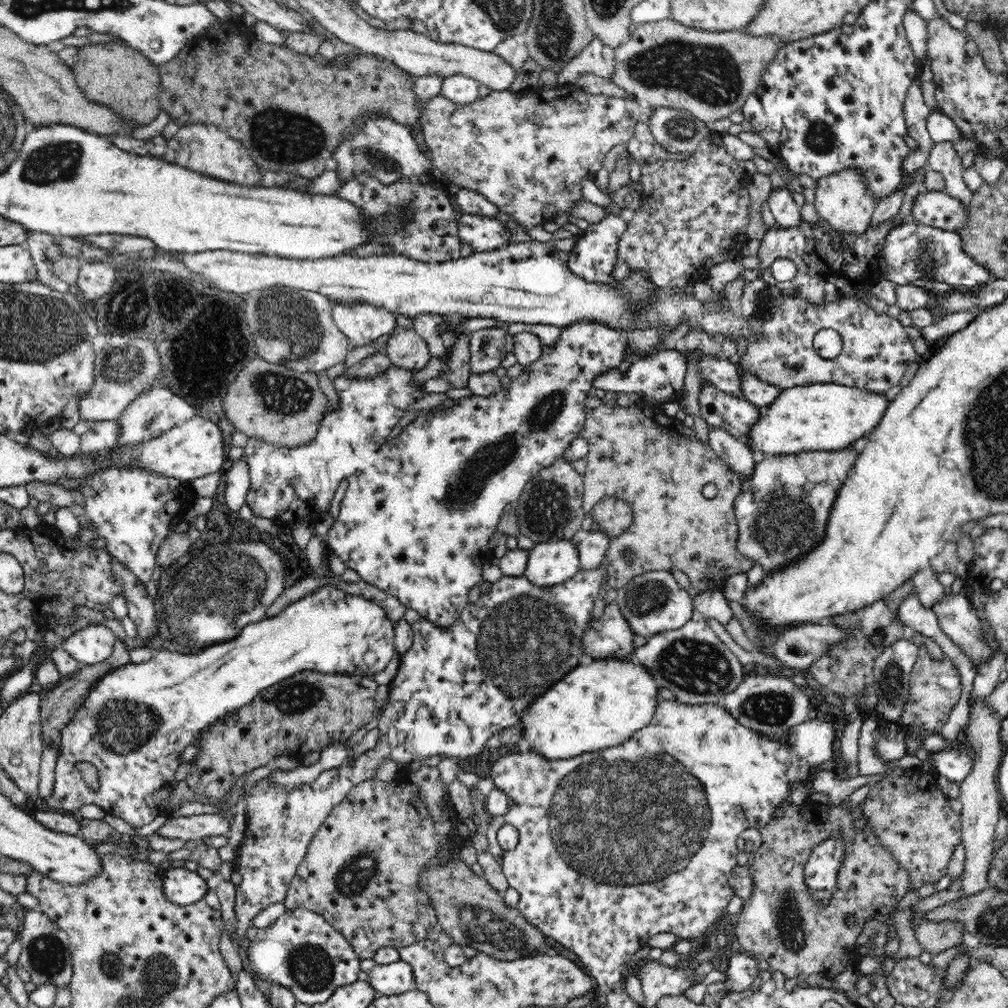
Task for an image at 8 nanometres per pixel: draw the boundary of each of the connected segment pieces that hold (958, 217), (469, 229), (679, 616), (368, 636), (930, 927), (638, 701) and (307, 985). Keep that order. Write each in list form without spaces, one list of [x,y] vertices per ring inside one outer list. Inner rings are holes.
[[[944,191],[919,192],[912,203],[915,222],[942,230],[955,231],[966,222],[968,209],[958,199]]]
[[[459,214],[457,222],[460,243],[471,246],[474,252],[486,252],[499,249],[512,231],[507,230],[495,217]]]
[[[650,571],[635,576],[622,588],[617,589],[615,604],[630,626],[630,631],[649,639],[655,634],[683,628],[692,618],[694,603],[688,591],[684,590],[672,573]]]
[[[324,585],[320,588],[316,588],[316,590],[313,590],[310,594],[306,594],[304,598],[297,600],[294,604],[289,604],[280,614],[273,617],[274,618],[263,619],[260,622],[248,624],[244,630],[241,630],[239,635],[232,640],[209,646],[196,654],[182,654],[173,648],[160,648],[147,662],[130,662],[107,672],[102,678],[98,678],[98,680],[92,684],[88,696],[86,696],[83,703],[76,709],[72,720],[62,729],[61,746],[59,754],[57,755],[55,768],[53,798],[47,800],[48,806],[52,806],[52,809],[56,811],[66,812],[76,810],[76,808],[82,808],[84,804],[96,804],[102,808],[106,815],[110,814],[122,818],[123,821],[133,828],[139,829],[149,825],[158,817],[164,816],[171,818],[172,814],[184,805],[184,801],[182,801],[178,805],[170,806],[172,792],[174,792],[175,786],[179,782],[176,780],[175,772],[177,768],[184,763],[183,760],[181,760],[181,752],[187,746],[195,744],[200,734],[216,721],[224,718],[229,713],[233,713],[236,709],[242,708],[244,705],[250,706],[250,704],[255,704],[260,692],[266,688],[270,688],[270,686],[276,684],[276,682],[280,682],[280,680],[294,676],[296,673],[318,670],[318,672],[321,673],[335,675],[344,675],[348,674],[348,672],[352,672],[352,674],[359,674],[361,677],[370,677],[372,674],[384,670],[387,665],[395,663],[398,657],[398,652],[393,643],[395,623],[386,617],[386,611],[374,601],[348,594],[343,587]],[[366,652],[374,652],[374,656],[376,656],[376,660],[372,665],[367,665],[364,661]],[[77,762],[90,762],[96,767],[96,773],[98,773],[98,788],[96,788],[96,790],[87,786],[87,782],[82,778],[82,773],[77,769]]]
[[[923,921],[915,928],[914,935],[923,951],[936,955],[963,942],[962,936],[965,930],[965,924],[960,921]]]
[[[609,657],[595,659],[588,666],[579,664],[564,680],[560,680],[552,690],[548,690],[525,710],[526,714],[521,718],[524,734],[522,745],[533,748],[550,760],[564,760],[568,756],[578,756],[580,752],[604,750],[612,744],[622,744],[624,740],[630,740],[634,732],[647,727],[660,700],[660,686],[656,684],[650,671],[639,662],[636,664],[629,659]]]
[[[288,909],[271,927],[258,929],[257,938],[245,945],[252,973],[289,988],[298,1003],[326,1002],[336,988],[358,981],[361,960],[352,945],[324,917],[308,909]]]

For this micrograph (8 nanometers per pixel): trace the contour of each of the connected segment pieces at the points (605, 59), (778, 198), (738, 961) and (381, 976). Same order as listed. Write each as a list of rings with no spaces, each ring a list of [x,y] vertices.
[[[599,38],[592,39],[588,46],[564,64],[564,68],[556,74],[557,82],[559,85],[574,83],[586,72],[609,79],[614,72],[614,49]]]
[[[772,188],[765,204],[769,206],[777,226],[794,228],[803,220],[800,215],[800,206],[794,200],[792,192],[786,188]]]
[[[745,952],[734,953],[728,960],[725,979],[712,982],[708,985],[707,990],[712,995],[722,991],[743,991],[755,981],[757,973],[757,961],[750,954],[745,954]]]
[[[400,960],[392,964],[376,964],[368,972],[368,980],[376,996],[392,996],[402,994],[414,988],[412,968]]]

